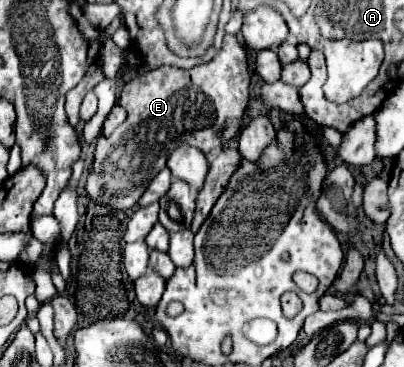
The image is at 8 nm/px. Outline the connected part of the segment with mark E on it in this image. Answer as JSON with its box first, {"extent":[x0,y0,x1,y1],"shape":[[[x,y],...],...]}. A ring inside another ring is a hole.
{"extent":[86,35,250,211],"shape":[[[224,35],[222,49],[208,63],[200,63],[192,69],[164,65],[126,81],[118,103],[128,111],[128,117],[112,135],[98,137],[92,171],[86,179],[86,197],[112,211],[132,209],[178,145],[194,145],[204,155],[220,149],[234,139],[244,125],[250,99],[248,85],[246,53],[236,35]],[[222,125],[226,125],[226,129],[222,137],[216,137]]]}

